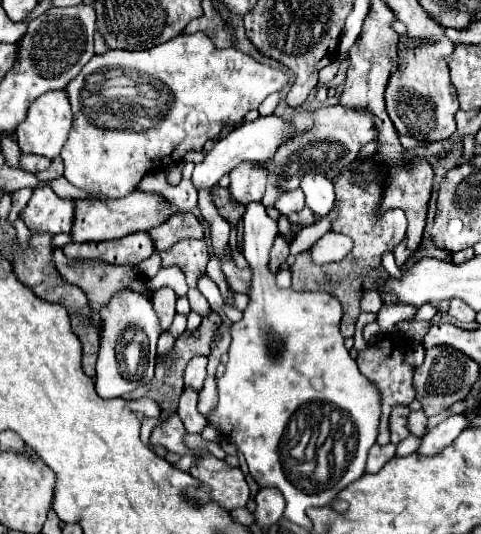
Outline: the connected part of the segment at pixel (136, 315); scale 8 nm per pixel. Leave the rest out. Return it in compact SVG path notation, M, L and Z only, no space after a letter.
M123 291L115 295L107 307L99 309L99 313L103 319L103 331L101 331L101 347L97 359L95 389L99 397L115 399L123 397L125 393L141 385L147 385L153 379L159 325L151 299L135 291Z

